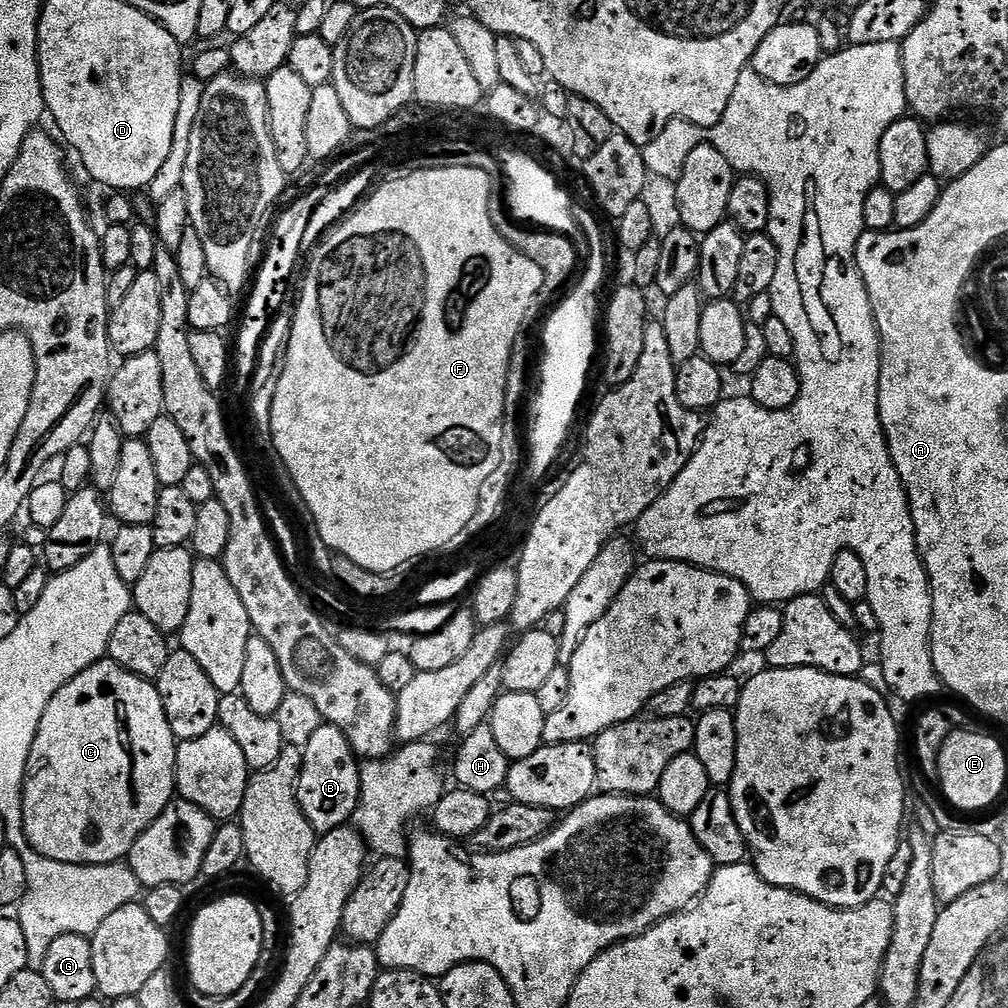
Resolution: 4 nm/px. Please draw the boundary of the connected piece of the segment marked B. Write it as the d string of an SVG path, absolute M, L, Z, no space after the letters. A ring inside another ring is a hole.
M325 722L306 742L300 781L296 784L296 797L300 809L312 823L317 833L323 834L331 828L345 827L353 819L358 806L361 761L353 752L346 734L338 726Z

